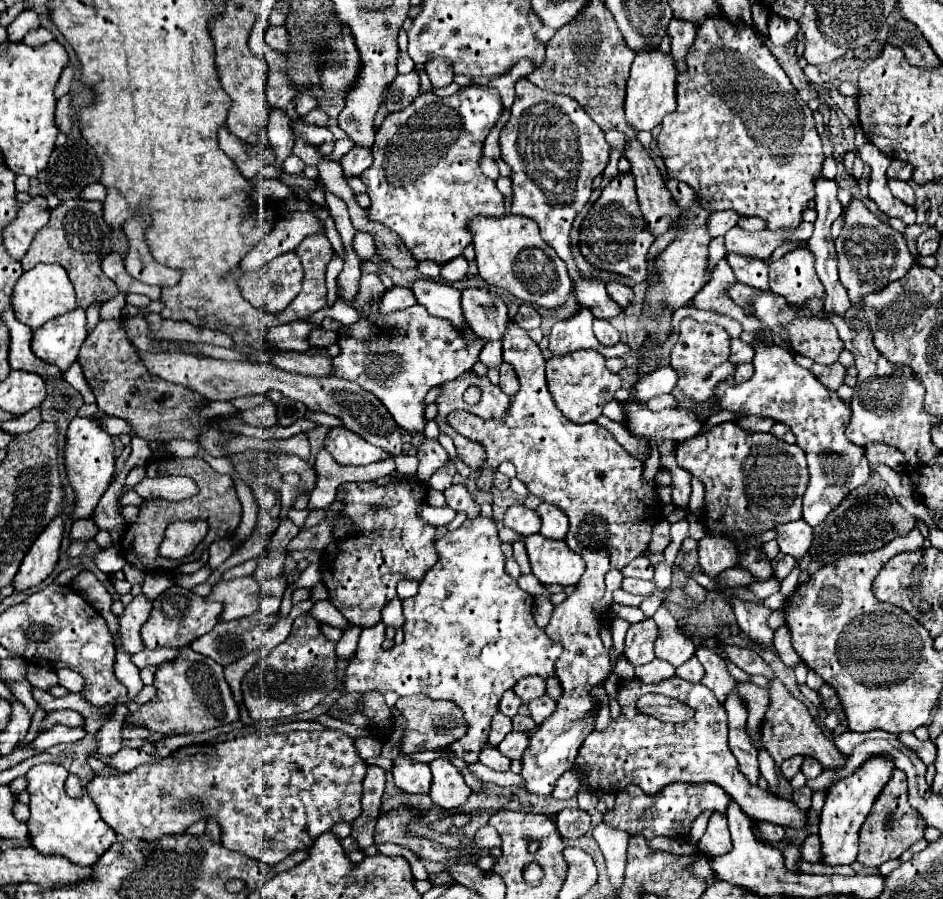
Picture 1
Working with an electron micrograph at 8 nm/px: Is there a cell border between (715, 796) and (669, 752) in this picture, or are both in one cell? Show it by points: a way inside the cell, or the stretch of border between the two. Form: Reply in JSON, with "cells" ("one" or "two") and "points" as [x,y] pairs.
{"cells":"two","points":[[665,786],[676,782],[685,782],[686,784],[704,782],[716,783],[716,786],[722,787],[732,797],[732,802]]}

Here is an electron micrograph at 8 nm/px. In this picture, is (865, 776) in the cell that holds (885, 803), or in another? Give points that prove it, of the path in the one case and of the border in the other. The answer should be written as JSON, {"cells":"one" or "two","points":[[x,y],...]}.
{"cells":"two","points":[[857,860],[859,831],[869,816],[875,799],[883,790],[883,787],[887,786],[889,779],[892,777],[892,772],[896,768]]}

